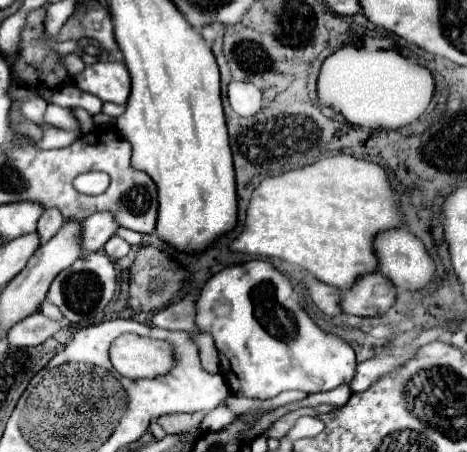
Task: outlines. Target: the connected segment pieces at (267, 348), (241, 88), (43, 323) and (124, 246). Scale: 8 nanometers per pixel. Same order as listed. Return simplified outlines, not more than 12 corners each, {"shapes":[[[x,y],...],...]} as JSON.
{"shapes":[[[268,260],[214,274],[196,324],[234,396],[350,384],[324,332]],[[230,82],[228,100],[238,116],[262,110],[262,92],[250,82]],[[34,312],[6,336],[12,348],[38,346],[66,322]],[[114,236],[106,242],[104,252],[112,260],[124,258],[130,244]]]}

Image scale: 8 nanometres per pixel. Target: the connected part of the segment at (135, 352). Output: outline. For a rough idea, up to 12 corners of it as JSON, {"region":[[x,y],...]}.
{"region":[[118,336],[112,366],[126,378],[154,378],[174,366],[172,348]]}

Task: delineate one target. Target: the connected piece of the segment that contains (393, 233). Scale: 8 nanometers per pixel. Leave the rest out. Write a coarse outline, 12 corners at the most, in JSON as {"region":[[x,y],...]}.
{"region":[[406,228],[374,240],[380,272],[402,290],[426,288],[436,264]]}

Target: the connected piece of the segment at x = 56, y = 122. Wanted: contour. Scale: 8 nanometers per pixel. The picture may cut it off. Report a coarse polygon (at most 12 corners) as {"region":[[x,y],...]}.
{"region":[[48,104],[44,118],[62,130],[78,130],[80,124],[68,108]]}

